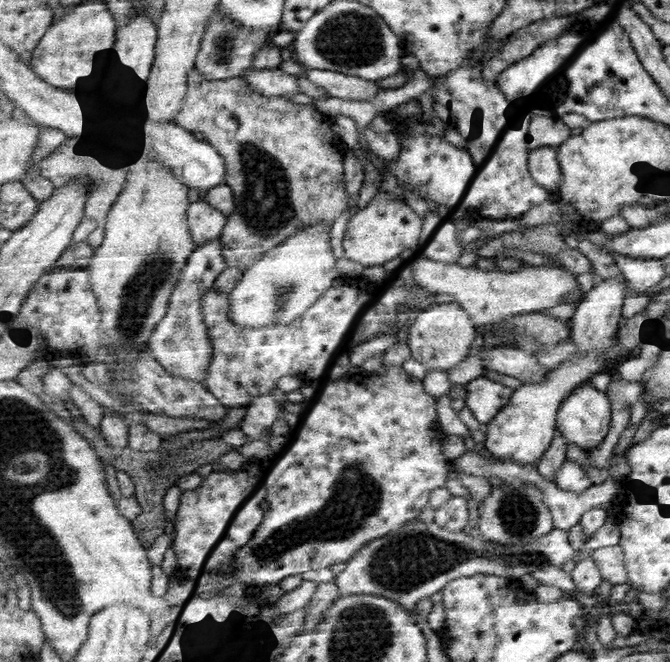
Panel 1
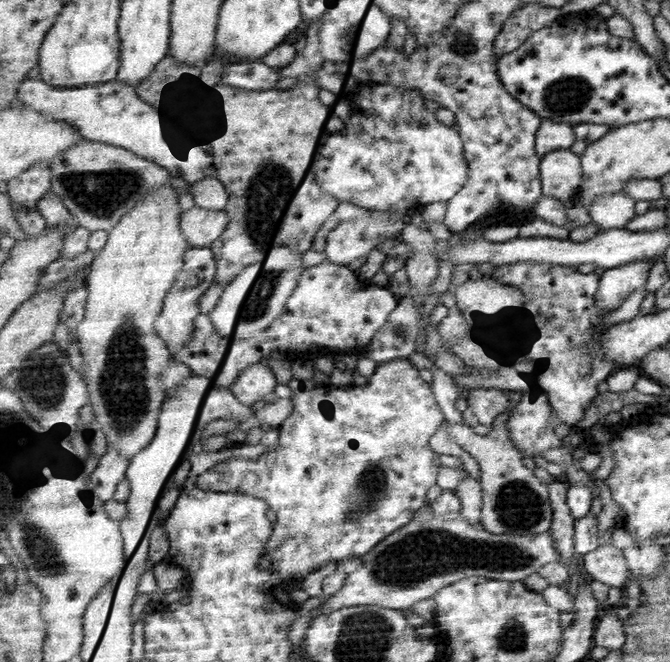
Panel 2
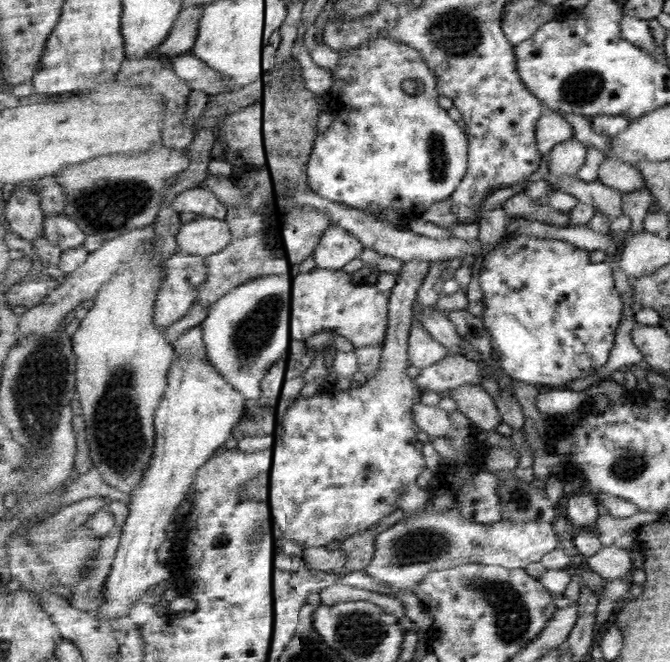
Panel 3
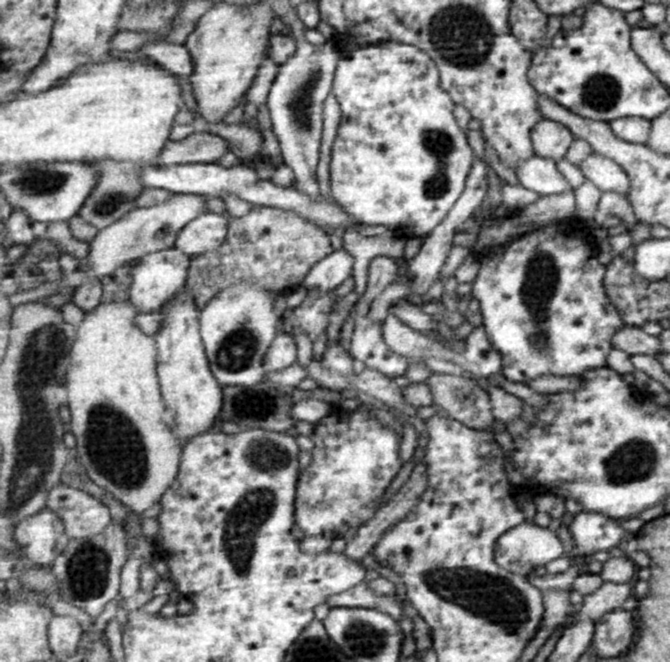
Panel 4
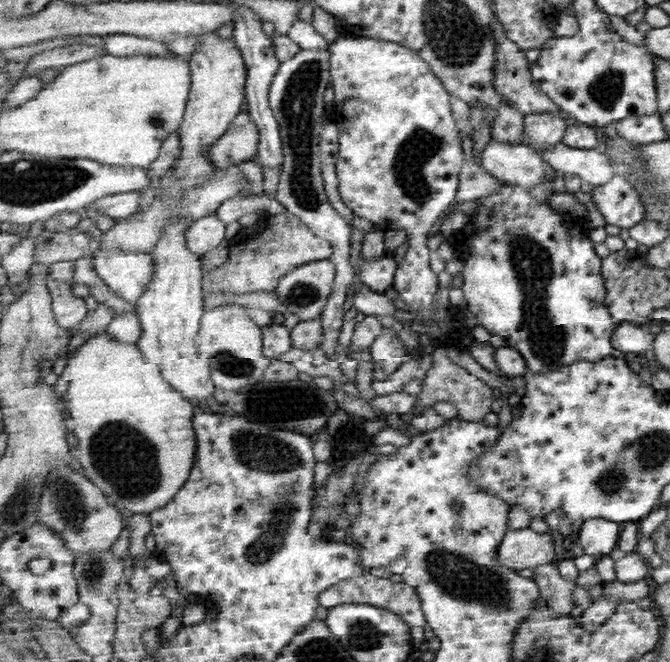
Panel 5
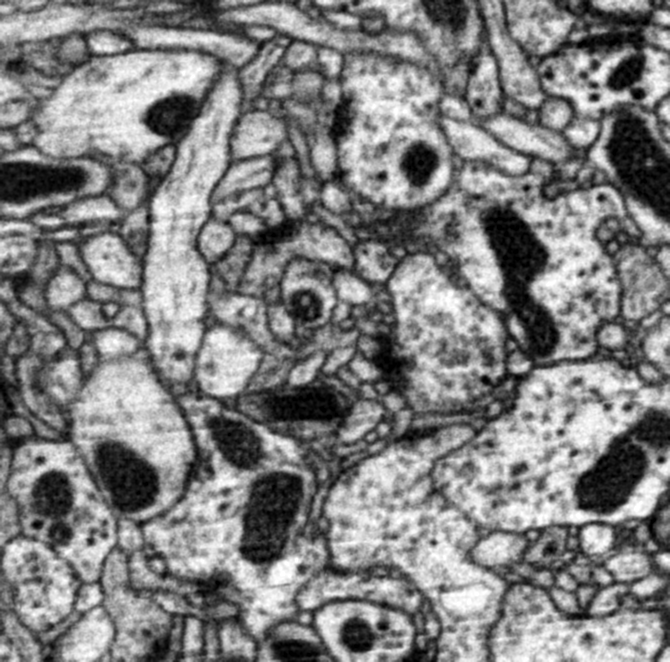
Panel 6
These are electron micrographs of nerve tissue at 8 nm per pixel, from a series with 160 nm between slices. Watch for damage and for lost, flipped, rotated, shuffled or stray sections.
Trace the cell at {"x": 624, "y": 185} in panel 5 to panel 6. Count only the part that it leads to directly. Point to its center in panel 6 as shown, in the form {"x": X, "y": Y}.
{"x": 537, "y": 260}

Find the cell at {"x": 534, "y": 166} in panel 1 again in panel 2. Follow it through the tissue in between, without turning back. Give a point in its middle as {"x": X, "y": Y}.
{"x": 562, "y": 169}

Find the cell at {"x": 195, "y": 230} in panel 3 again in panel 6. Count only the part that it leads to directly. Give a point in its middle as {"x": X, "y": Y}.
{"x": 218, "y": 238}

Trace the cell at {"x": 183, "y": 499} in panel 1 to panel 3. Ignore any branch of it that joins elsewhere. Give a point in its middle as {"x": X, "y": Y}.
{"x": 257, "y": 613}

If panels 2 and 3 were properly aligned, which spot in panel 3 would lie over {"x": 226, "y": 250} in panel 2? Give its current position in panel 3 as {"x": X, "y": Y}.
{"x": 226, "y": 255}

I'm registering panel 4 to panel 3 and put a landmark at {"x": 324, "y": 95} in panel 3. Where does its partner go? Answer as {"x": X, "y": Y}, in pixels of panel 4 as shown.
{"x": 331, "y": 103}

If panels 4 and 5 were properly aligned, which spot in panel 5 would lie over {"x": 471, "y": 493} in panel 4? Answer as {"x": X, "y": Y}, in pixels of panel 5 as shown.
{"x": 476, "y": 492}

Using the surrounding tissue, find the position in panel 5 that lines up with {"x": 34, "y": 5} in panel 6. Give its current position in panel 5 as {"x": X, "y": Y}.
{"x": 29, "y": 6}

